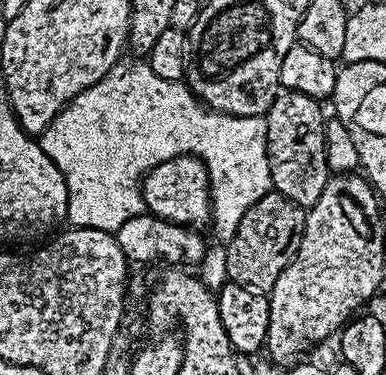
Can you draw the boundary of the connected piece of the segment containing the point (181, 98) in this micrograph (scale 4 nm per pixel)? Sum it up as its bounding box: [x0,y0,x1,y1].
[41,63,272,214]

